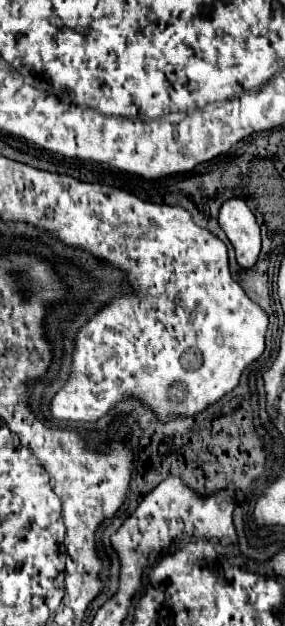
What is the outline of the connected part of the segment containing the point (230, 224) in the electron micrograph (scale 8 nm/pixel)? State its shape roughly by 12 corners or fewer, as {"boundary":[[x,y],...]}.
{"boundary":[[241,199],[219,209],[219,227],[245,269],[257,263],[261,229]]}

